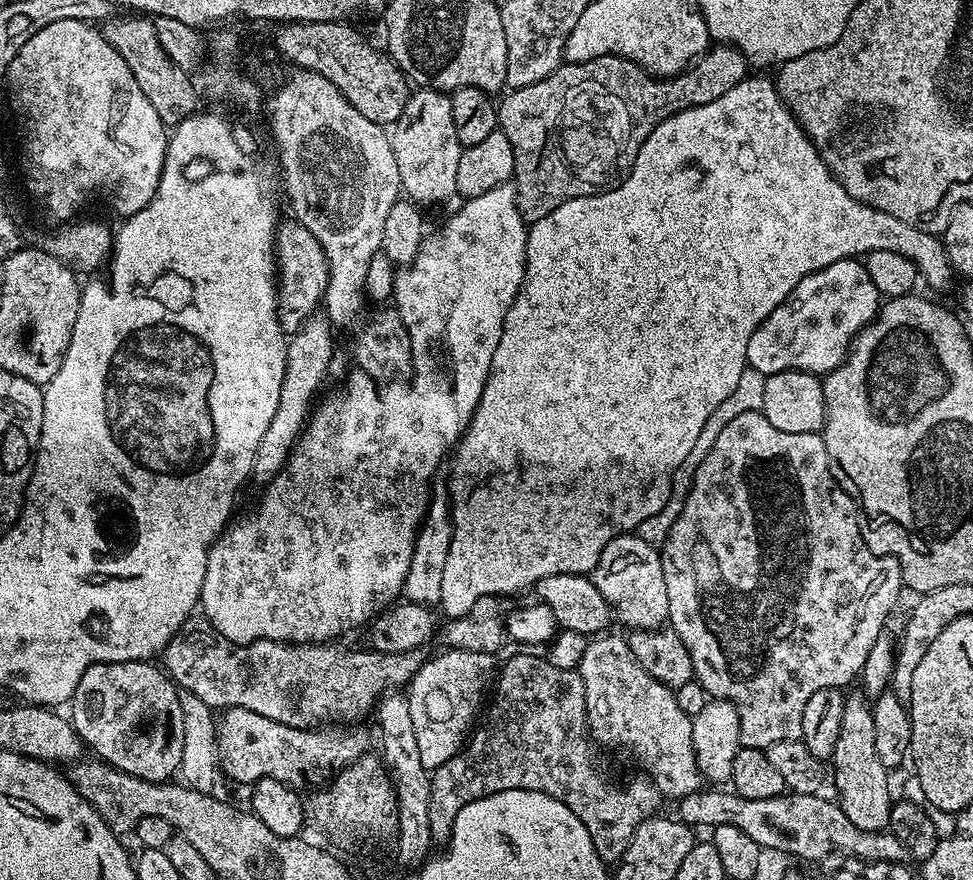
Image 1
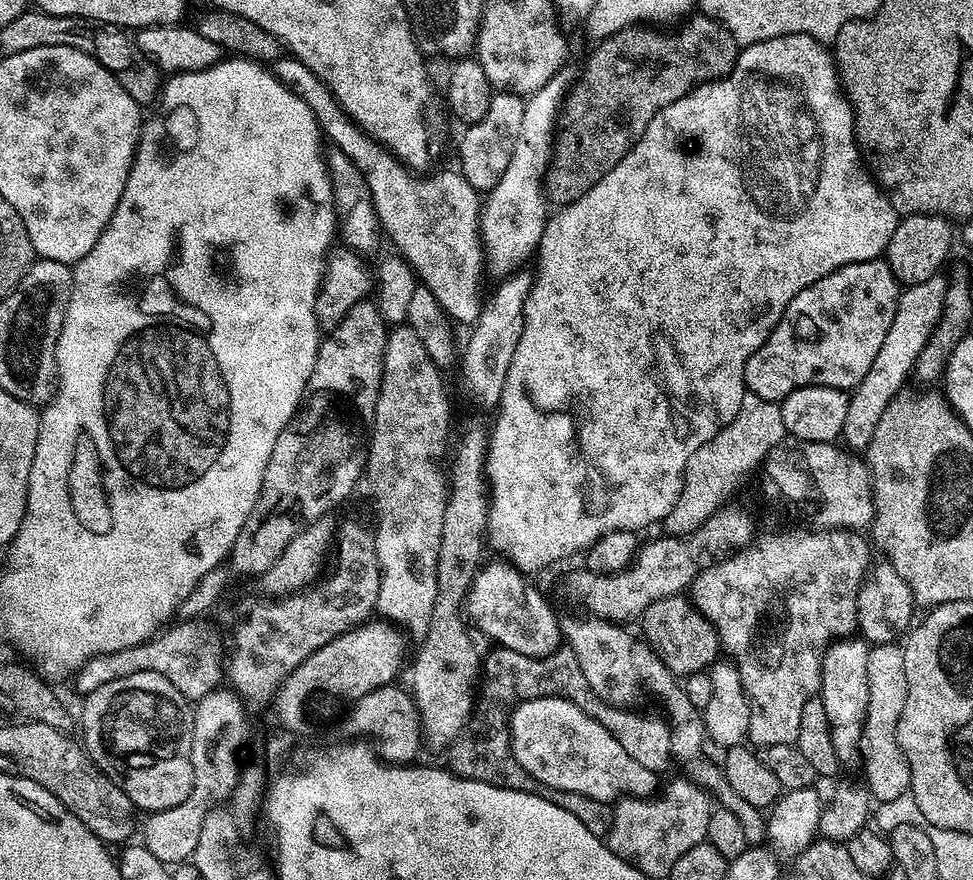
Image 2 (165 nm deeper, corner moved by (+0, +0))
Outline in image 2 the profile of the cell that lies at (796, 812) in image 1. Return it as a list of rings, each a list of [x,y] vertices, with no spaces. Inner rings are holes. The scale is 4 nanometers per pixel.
[[[539,696],[533,700],[519,701],[508,717],[509,734],[512,737],[512,750],[518,766],[526,770],[538,782],[554,786],[555,791],[570,790],[586,798],[611,805],[621,798],[652,798],[657,795],[657,773],[651,772],[622,750],[621,743],[614,738],[601,722],[590,718],[572,700],[563,700],[561,696]]]

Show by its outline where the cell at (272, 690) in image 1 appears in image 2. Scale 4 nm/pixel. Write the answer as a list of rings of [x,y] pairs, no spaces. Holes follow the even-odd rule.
[[[199,619],[181,621],[173,626],[138,646],[127,647],[112,654],[96,655],[96,664],[92,664],[96,688],[112,680],[136,674],[138,671],[156,671],[168,678],[190,702],[201,700],[217,689],[224,680],[226,660],[226,650],[225,647],[222,648],[219,634]]]

